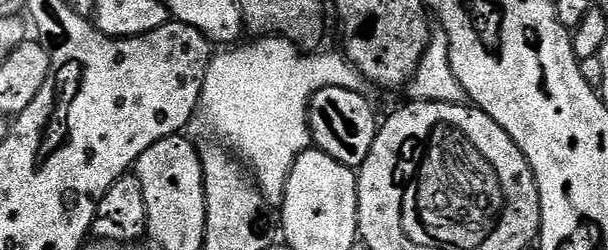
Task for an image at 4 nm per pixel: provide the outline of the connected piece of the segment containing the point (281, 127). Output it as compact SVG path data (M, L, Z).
M264 37L254 39L251 45L245 45L230 47L211 56L206 77L202 80L200 109L203 114L206 112L206 121L210 124L211 131L219 137L215 138L227 150L232 151L233 156L244 162L263 198L271 206L278 207L285 195L285 184L288 183L295 159L312 145L308 120L311 99L316 91L349 82L351 70L342 69L344 57L341 52L314 51L307 55L285 37Z

